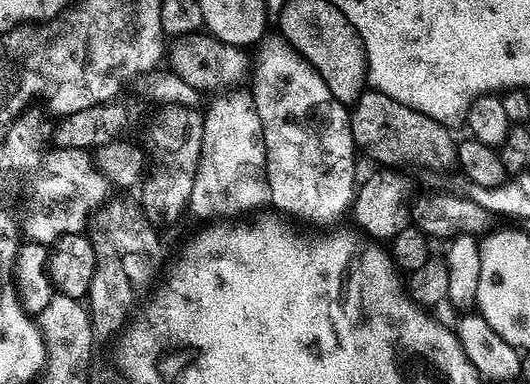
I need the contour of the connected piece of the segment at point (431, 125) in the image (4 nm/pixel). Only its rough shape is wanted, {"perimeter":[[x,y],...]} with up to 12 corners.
{"perimeter":[[365,90],[349,123],[354,144],[439,166],[457,154],[443,122]]}

